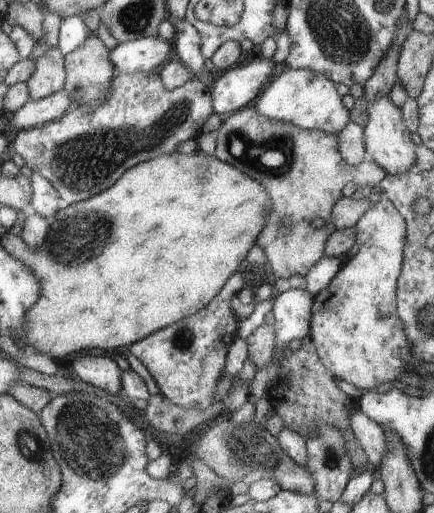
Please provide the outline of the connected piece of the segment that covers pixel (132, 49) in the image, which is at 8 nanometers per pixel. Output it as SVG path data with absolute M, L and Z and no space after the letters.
M143 38L118 44L109 52L117 72L153 72L174 57L173 44L161 38Z

